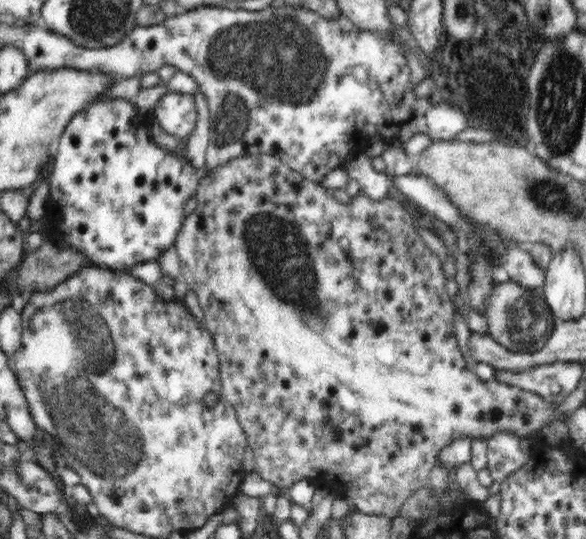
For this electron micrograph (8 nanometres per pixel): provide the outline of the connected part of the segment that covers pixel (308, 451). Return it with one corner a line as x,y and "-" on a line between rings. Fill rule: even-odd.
265,153
251,154
245,157
237,156
232,158
231,161
217,165
215,170
202,170
199,181
197,181
197,193
195,193
195,197
197,198
197,207
191,214
185,217
173,245
177,250
179,263
181,264
182,273
180,277
188,283
189,289
197,295
199,305
205,315
204,326
210,332
211,336
214,337
215,348
219,354
219,373
222,384
221,396
223,396
223,399
225,399
227,404
231,404
235,408
238,422
242,425
247,441
249,441
248,446
251,447
253,454
255,455
255,468
253,471
257,472
257,474
265,479
265,481
269,481
272,485
289,489
296,481
301,481
301,479
305,479
305,477
321,477
321,479
325,479
325,481
337,481
337,479
341,479
341,477
347,477
347,479
345,479
345,483
353,483
355,487
363,487
365,491
367,491
367,489
369,489
369,491
371,491
371,489
375,489
375,491
379,493
379,503
357,503
355,507
361,507
361,513
364,513
365,515
375,515
376,517
384,515
384,517
394,518
395,515
399,513
401,505
405,503
405,500
411,494
416,492
419,488
428,485
429,482
427,477
429,477
431,469
435,466
441,449
443,449
443,447
447,447
451,441
455,441
455,439
459,439
459,437
465,437
465,435
467,437
473,437
473,439
483,436
488,438
495,433
499,433
499,431
504,431
505,433
514,433
528,441
532,438
533,444
535,441
539,440
540,430
543,425
549,425
553,419
559,419
559,414
557,414
557,410
555,410
559,403
549,403
549,401
539,397
537,393
531,393
516,386
497,382
496,380
487,381
485,383
485,381
481,381
481,379
479,379
474,370
471,370
471,368
468,367
468,362
466,361
464,354
461,352
457,341
454,329
454,313
456,311
453,307
452,301
448,297
447,291
445,290
447,278
445,277
445,274
443,274
441,260
439,260
437,255
427,247
426,242
421,238
421,234
419,234
419,232
417,232
417,228
415,228
415,225
417,224
416,218
410,210
403,208
399,199
387,197
377,201
371,199
371,197
365,193
358,193
346,204
339,202
339,200
334,198
333,193
325,190
321,184
305,179
302,173
291,169
285,162
281,161
279,157
-
383,243
387,245
387,251
399,251
399,253
401,253
401,257
403,257
403,259
395,259
395,261
393,261
393,263
397,263
395,267
399,267
401,271
393,269
393,271
389,271
389,273
387,273
387,277
381,277
381,245
383,245
-
381,283
405,283
405,293
399,293
399,295
391,295
391,293
389,293
389,295
383,295
383,293
381,293
-
385,315
389,317
389,321
387,321
387,323
383,321
383,319
385,319

